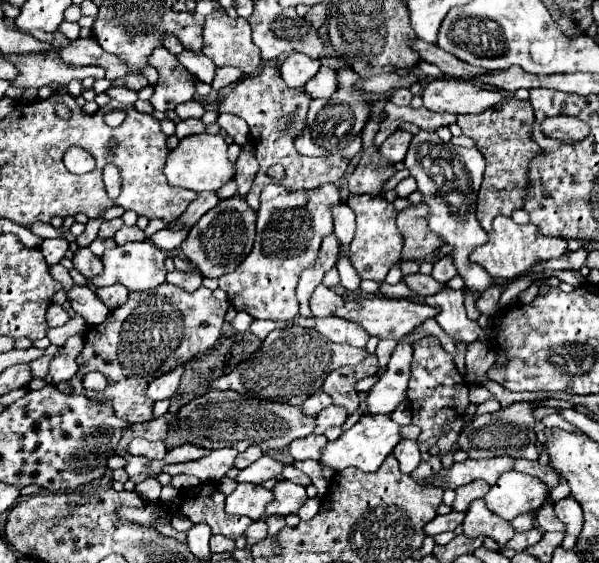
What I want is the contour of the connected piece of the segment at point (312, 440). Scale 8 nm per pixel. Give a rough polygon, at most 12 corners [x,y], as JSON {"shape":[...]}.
{"shape":[[308,435],[290,443],[296,461],[320,459],[328,443],[324,435]]}

